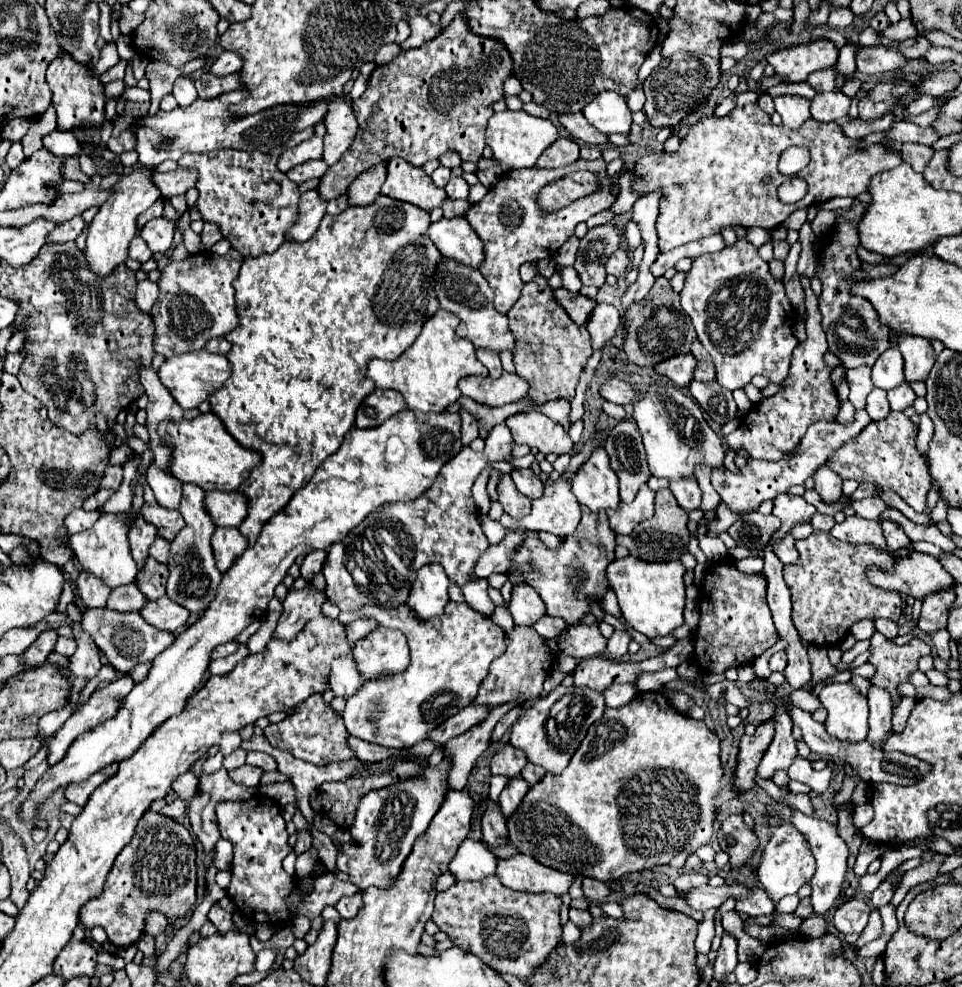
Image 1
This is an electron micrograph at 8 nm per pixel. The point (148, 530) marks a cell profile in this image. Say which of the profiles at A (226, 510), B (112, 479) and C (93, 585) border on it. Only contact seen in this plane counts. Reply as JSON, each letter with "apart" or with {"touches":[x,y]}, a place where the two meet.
{"A":"apart","B":"apart","C":"apart"}

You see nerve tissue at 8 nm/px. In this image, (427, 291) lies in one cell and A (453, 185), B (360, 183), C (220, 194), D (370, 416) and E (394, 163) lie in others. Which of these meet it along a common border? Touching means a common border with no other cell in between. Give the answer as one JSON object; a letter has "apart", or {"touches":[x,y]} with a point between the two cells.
{"A":"apart","B":{"touches":[366,204]},"C":{"touches":[266,252]},"D":{"touches":[361,403]},"E":{"touches":[405,202]}}

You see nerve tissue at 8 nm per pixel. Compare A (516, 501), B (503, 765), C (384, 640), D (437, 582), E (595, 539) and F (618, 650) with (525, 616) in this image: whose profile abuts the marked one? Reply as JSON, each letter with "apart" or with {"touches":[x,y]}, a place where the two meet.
{"A":"apart","B":"apart","C":"apart","D":"apart","E":{"touches":[537,594]},"F":"apart"}

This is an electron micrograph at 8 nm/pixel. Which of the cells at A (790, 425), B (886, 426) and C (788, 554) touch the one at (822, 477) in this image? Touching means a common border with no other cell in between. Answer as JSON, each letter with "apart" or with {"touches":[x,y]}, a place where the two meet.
{"A":"apart","B":{"touches":[834,471]},"C":"apart"}

